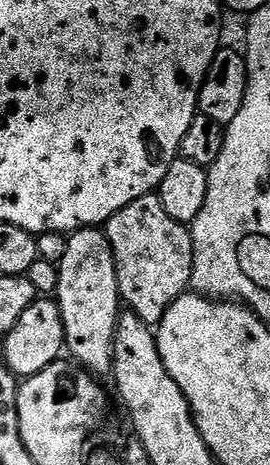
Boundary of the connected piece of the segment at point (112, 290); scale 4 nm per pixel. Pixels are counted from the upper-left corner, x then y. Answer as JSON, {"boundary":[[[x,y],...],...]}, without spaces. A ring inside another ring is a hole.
{"boundary":[[[105,229],[75,230],[66,239],[64,260],[57,263],[57,268],[56,301],[64,320],[69,357],[81,369],[95,376],[109,375],[114,369],[114,337],[118,327],[120,295],[116,264]]]}

